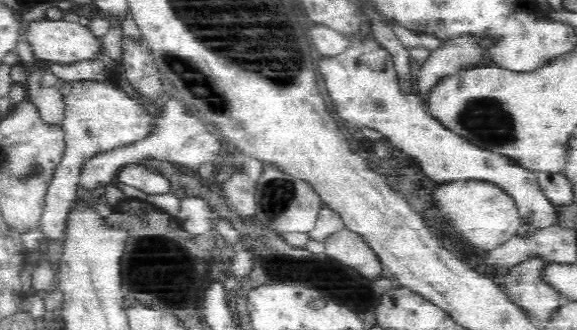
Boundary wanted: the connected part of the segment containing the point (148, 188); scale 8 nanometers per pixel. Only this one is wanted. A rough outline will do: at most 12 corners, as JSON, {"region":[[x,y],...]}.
{"region":[[142,165],[120,169],[115,182],[147,195],[167,194],[166,179]]}

